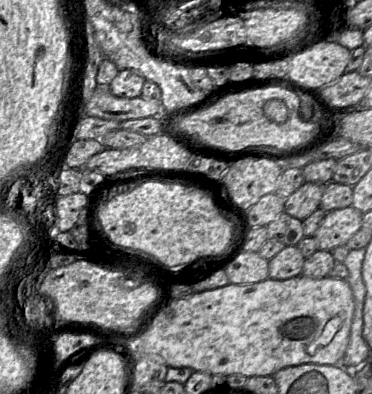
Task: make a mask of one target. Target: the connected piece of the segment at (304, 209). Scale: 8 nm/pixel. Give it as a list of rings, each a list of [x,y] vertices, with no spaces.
[[[305,182],[285,200],[284,212],[301,221],[310,216],[321,205],[324,186]]]

